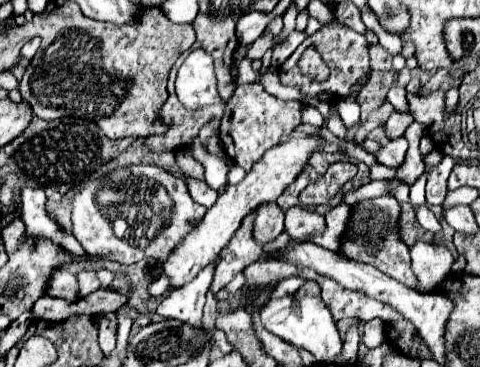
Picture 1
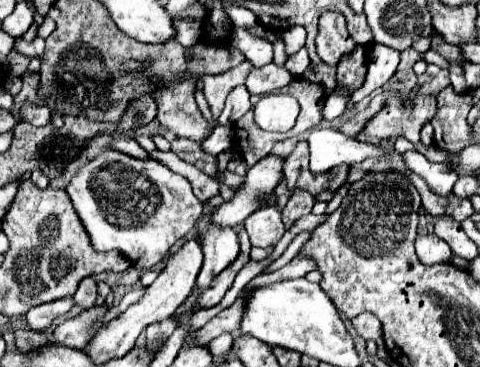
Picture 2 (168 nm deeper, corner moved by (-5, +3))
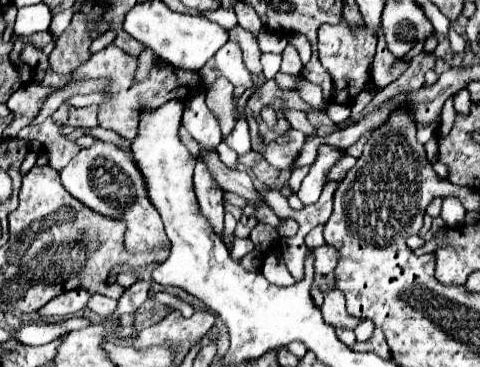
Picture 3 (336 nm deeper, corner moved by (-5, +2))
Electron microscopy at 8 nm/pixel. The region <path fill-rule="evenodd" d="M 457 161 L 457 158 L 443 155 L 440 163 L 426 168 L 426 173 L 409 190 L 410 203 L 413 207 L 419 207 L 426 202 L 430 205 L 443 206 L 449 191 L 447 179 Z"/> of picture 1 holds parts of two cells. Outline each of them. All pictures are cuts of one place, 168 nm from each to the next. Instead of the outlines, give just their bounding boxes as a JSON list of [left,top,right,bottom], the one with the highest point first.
[[425,155,457,206],[409,173,426,207]]

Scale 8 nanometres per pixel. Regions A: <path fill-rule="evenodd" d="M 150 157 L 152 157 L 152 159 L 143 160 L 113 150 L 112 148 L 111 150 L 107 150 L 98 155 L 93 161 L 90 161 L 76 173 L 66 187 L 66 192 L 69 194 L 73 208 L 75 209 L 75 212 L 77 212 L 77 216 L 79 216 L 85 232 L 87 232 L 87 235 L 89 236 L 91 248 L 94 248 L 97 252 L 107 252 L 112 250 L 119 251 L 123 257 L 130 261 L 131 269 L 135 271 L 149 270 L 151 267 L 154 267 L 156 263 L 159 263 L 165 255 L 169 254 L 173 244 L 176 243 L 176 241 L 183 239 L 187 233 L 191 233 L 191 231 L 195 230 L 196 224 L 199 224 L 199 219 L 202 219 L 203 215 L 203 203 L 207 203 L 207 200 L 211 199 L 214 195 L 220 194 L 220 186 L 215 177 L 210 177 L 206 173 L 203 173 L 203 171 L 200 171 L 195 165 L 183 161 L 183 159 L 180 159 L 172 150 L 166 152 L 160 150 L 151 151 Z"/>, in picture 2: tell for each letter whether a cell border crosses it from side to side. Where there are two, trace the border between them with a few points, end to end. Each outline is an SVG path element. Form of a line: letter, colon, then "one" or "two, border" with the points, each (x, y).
A: two, border (151, 159), (162, 162), (168, 168), (180, 174), (190, 184), (192, 192), (203, 202)

